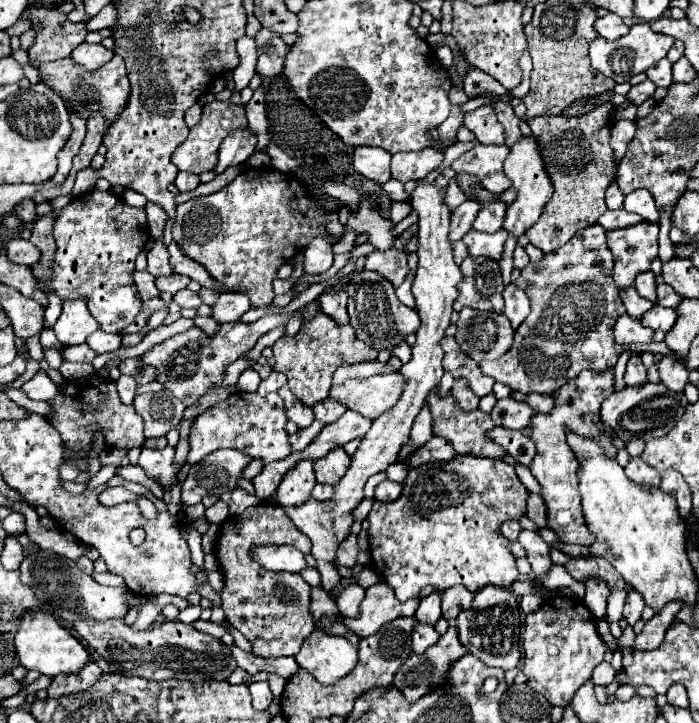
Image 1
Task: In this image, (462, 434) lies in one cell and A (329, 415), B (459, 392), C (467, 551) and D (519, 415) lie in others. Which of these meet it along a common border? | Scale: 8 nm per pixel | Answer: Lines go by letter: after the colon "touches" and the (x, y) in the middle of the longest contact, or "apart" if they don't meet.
A: apart
B: touches (460, 405)
C: touches (478, 455)
D: touches (492, 419)

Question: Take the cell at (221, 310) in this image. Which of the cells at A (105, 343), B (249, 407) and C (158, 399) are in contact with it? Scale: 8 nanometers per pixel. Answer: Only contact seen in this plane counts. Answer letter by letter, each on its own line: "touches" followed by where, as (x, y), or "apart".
A: apart
B: apart
C: apart

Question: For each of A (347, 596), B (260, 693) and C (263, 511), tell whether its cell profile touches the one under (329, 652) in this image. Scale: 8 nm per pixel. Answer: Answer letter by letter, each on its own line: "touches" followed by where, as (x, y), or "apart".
A: apart
B: apart
C: touches (304, 640)

